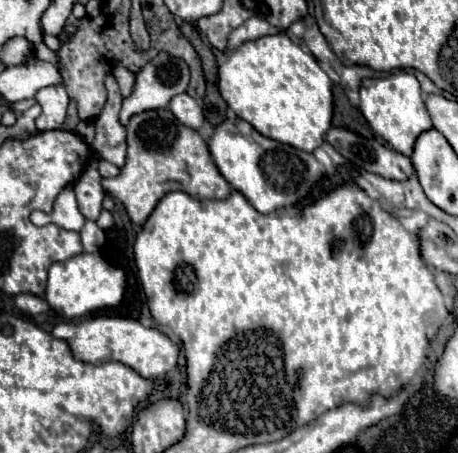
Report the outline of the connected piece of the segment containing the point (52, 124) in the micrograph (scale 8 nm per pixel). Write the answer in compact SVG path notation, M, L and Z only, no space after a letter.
M64 86L42 88L38 90L36 100L42 106L42 114L36 120L38 130L58 130L66 118L66 102L70 102Z

